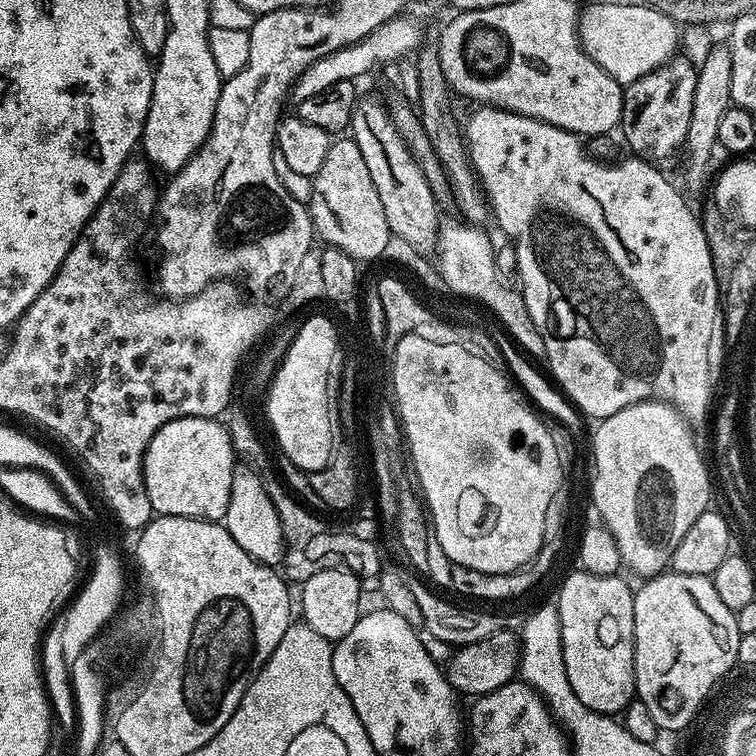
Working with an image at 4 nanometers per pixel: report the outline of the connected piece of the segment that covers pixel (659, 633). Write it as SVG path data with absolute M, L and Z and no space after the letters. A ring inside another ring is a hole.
M665 571L659 576L654 576L643 581L641 588L637 587L634 592L634 638L636 639L636 649L634 650L634 674L636 675L636 696L650 710L650 718L654 718L657 729L668 732L679 733L684 730L689 723L701 711L704 699L709 699L712 687L724 675L731 671L733 665L737 663L736 651L741 634L736 621L737 613L722 598L718 598L718 590L714 590L711 579L707 576L695 576L694 574L682 574L681 572Z

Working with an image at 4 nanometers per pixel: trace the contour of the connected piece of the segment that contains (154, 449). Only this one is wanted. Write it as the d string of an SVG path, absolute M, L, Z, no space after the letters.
M180 416L166 422L150 442L144 455L146 494L150 494L153 513L161 516L193 516L195 520L223 521L230 502L232 472L238 467L238 457L232 447L227 428L211 416Z

